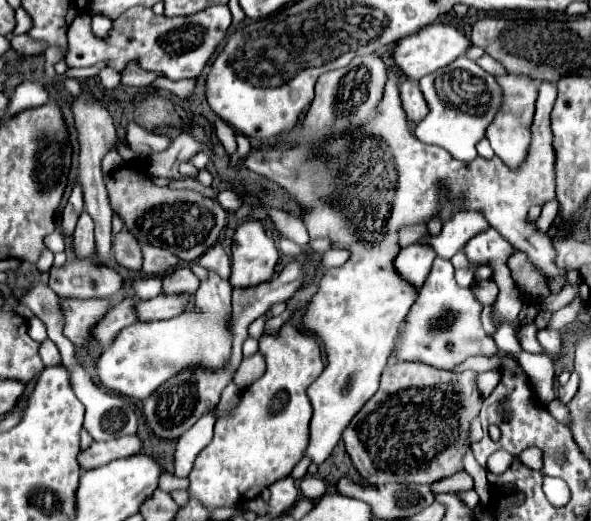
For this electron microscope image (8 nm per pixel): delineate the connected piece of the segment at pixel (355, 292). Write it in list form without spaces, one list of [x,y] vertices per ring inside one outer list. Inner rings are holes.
[[[387,68],[385,92],[383,92],[381,104],[377,106],[377,116],[375,116],[373,120],[369,120],[369,124],[365,124],[365,128],[353,128],[353,132],[349,132],[349,136],[339,136],[339,134],[337,134],[337,140],[333,140],[333,142],[331,142],[331,140],[325,140],[325,144],[321,144],[321,148],[327,148],[325,160],[313,158],[309,144],[297,146],[297,148],[287,148],[287,150],[285,150],[285,148],[261,148],[261,150],[253,150],[253,152],[247,156],[247,160],[245,160],[245,166],[247,166],[249,170],[253,170],[253,172],[257,172],[257,174],[261,174],[261,176],[265,176],[265,178],[277,182],[279,186],[283,186],[283,188],[287,190],[289,198],[291,198],[293,202],[297,202],[297,206],[303,210],[303,222],[305,222],[307,232],[309,232],[311,238],[327,238],[327,240],[331,240],[331,248],[341,248],[341,250],[347,250],[347,252],[349,252],[349,260],[347,260],[343,266],[331,268],[331,270],[325,272],[325,276],[323,276],[321,282],[319,282],[319,292],[313,296],[313,300],[311,300],[311,304],[309,304],[305,316],[301,318],[301,328],[307,330],[309,334],[319,336],[321,342],[323,342],[323,346],[325,346],[325,352],[327,352],[327,366],[325,366],[323,374],[321,374],[321,376],[309,386],[309,390],[307,390],[307,396],[309,396],[309,400],[311,400],[311,404],[313,404],[313,420],[311,420],[311,440],[309,440],[309,448],[307,448],[305,456],[309,456],[315,464],[323,464],[323,462],[329,458],[331,450],[333,450],[335,444],[339,442],[341,432],[349,426],[351,418],[353,418],[353,416],[363,408],[363,404],[377,392],[381,372],[385,370],[387,360],[389,360],[389,356],[391,356],[391,352],[393,352],[393,348],[395,348],[395,340],[397,340],[397,336],[399,336],[399,324],[403,322],[403,318],[407,316],[409,308],[411,308],[411,306],[415,304],[415,300],[417,300],[417,290],[413,288],[413,284],[409,284],[409,282],[395,270],[395,266],[393,266],[393,260],[395,260],[397,252],[401,250],[401,246],[399,246],[399,228],[403,228],[403,226],[407,226],[407,224],[427,224],[427,222],[429,222],[431,218],[435,218],[435,216],[437,216],[441,222],[447,222],[447,220],[453,218],[453,214],[457,214],[459,210],[477,210],[477,212],[481,212],[481,214],[485,216],[485,220],[489,222],[489,226],[493,226],[497,232],[501,232],[501,234],[513,244],[513,248],[517,248],[517,250],[521,250],[521,252],[525,252],[525,254],[529,256],[529,262],[535,264],[535,266],[539,268],[539,272],[545,276],[547,288],[551,290],[551,294],[561,292],[561,290],[565,288],[565,284],[567,284],[567,278],[565,278],[567,270],[555,264],[557,252],[555,252],[555,248],[553,248],[549,236],[547,236],[547,234],[539,234],[539,232],[535,230],[535,226],[533,226],[531,222],[527,222],[527,212],[529,212],[531,206],[543,206],[547,201],[557,198],[557,196],[555,196],[555,152],[553,152],[553,132],[551,132],[551,110],[553,110],[553,104],[555,104],[555,98],[557,98],[557,86],[555,86],[553,82],[541,82],[541,84],[539,84],[537,112],[535,112],[535,120],[533,120],[533,126],[531,126],[533,142],[531,142],[531,148],[529,148],[529,156],[527,156],[527,160],[521,164],[521,168],[509,170],[501,160],[497,160],[497,156],[491,158],[491,160],[485,160],[485,158],[477,156],[475,160],[471,160],[471,164],[461,164],[459,160],[455,160],[455,158],[453,158],[449,152],[445,152],[443,148],[429,146],[429,144],[417,140],[417,136],[413,136],[413,132],[409,130],[409,120],[407,120],[407,114],[405,114],[405,110],[403,110],[403,106],[401,106],[399,78],[401,78],[401,72],[399,72],[397,68]],[[439,186],[443,186],[445,192],[441,192]]]

